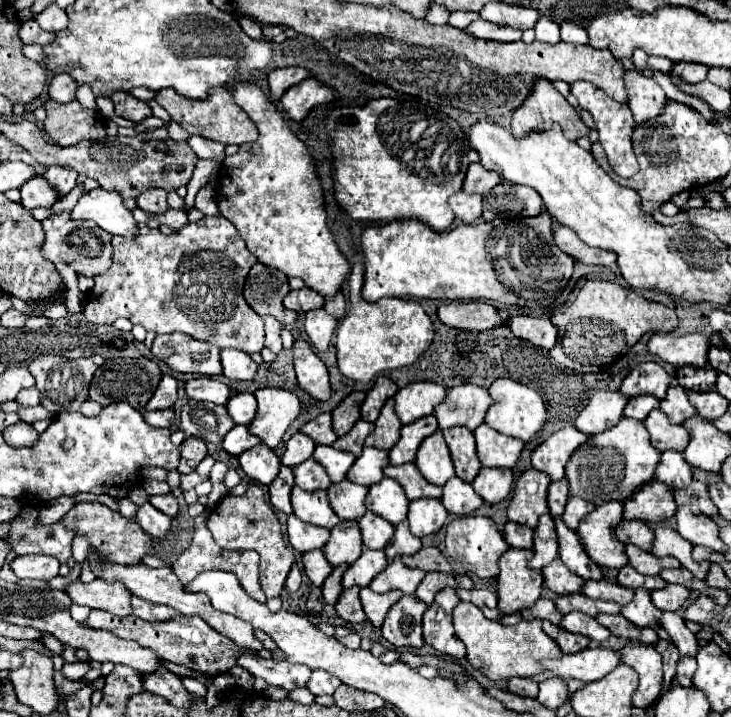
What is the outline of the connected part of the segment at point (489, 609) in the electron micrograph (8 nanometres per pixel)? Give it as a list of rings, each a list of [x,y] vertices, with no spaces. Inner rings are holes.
[[[457,590],[457,596],[465,602],[475,604],[489,620],[499,620],[501,612],[497,610],[497,594],[491,590]]]

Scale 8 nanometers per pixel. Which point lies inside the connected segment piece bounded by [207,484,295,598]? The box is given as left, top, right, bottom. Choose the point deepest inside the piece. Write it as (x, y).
(247, 522)

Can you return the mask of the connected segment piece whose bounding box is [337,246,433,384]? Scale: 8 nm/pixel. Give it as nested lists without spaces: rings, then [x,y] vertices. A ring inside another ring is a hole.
[[[353,246],[355,258],[349,276],[349,302],[351,302],[351,310],[349,314],[343,318],[339,330],[337,330],[337,362],[339,362],[339,370],[343,376],[351,378],[351,380],[359,380],[359,382],[369,382],[377,372],[385,372],[385,370],[395,370],[395,368],[403,368],[413,364],[433,342],[433,324],[429,320],[429,316],[425,314],[425,310],[421,308],[421,304],[413,302],[413,300],[403,300],[403,298],[383,298],[381,302],[365,302],[361,298],[361,288],[363,288],[363,260],[361,254],[357,250],[357,246]]]

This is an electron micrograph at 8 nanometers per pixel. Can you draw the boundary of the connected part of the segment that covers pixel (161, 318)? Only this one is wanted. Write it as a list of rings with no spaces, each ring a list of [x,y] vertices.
[[[205,216],[201,222],[187,224],[175,234],[163,234],[159,230],[151,230],[147,224],[141,224],[137,238],[113,236],[113,252],[115,258],[111,268],[95,278],[89,304],[83,312],[87,322],[113,324],[117,318],[129,318],[131,324],[141,324],[147,332],[155,334],[183,332],[219,348],[237,348],[243,352],[263,350],[263,320],[243,298],[245,278],[257,258],[247,250],[239,232],[227,218]]]

